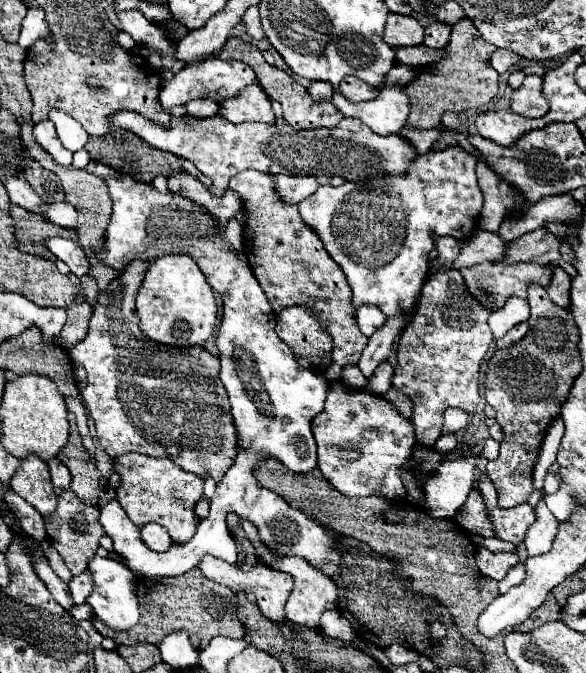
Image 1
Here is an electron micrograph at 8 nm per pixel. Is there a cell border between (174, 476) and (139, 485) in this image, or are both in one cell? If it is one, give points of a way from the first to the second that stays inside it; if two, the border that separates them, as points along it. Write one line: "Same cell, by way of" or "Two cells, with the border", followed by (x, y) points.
Same cell, by way of (157, 485)

